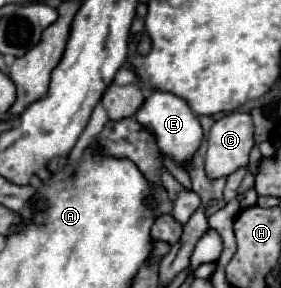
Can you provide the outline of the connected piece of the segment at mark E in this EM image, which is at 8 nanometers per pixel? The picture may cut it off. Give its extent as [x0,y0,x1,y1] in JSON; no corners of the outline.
[134,91,202,163]

